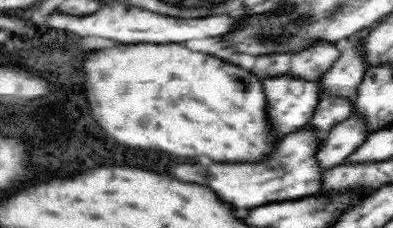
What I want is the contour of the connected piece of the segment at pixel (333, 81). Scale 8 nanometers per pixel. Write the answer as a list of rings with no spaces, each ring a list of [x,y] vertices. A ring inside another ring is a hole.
[[[369,28],[361,29],[334,44],[340,51],[337,61],[322,75],[318,82],[323,97],[327,95],[340,95],[354,99],[358,85],[361,83],[362,74],[369,68],[366,61],[360,55],[358,41],[369,31]]]

